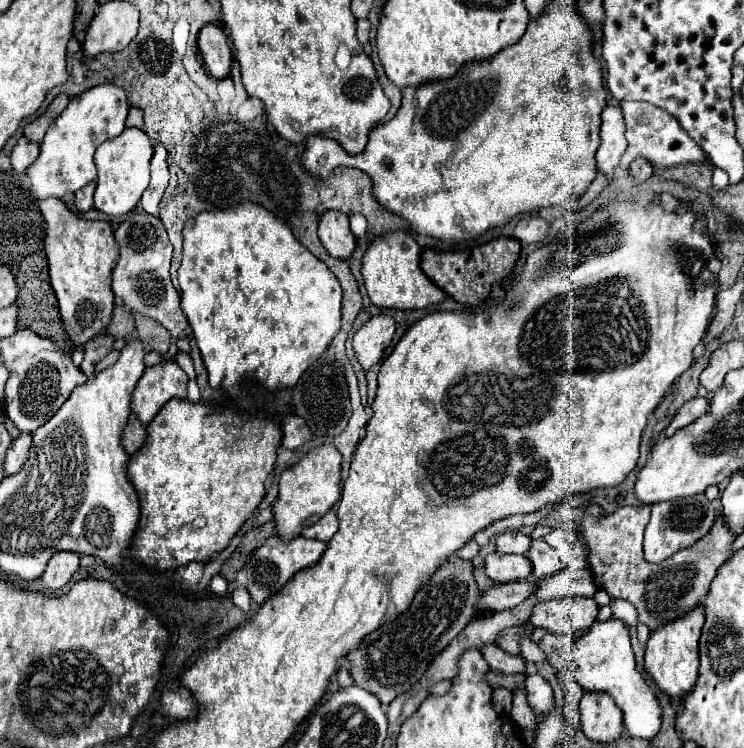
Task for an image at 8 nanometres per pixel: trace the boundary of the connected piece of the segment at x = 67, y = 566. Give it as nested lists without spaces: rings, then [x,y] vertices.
[[[69,551],[53,553],[53,557],[47,563],[47,569],[41,575],[43,587],[47,591],[63,589],[69,583],[69,579],[73,577],[73,573],[77,571],[77,565],[79,565],[79,555],[69,553]]]

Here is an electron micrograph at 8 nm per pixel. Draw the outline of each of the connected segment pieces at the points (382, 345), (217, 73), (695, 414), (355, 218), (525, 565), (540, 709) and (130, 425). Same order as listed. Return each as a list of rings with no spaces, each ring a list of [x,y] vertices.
[[[389,315],[371,317],[353,337],[355,357],[363,371],[369,371],[373,365],[383,361],[385,349],[391,343],[395,333],[395,321]]]
[[[213,23],[203,25],[197,35],[197,47],[205,61],[207,71],[215,79],[225,79],[229,75],[233,57],[231,57],[231,49],[229,49],[227,35],[223,33],[223,29]]]
[[[695,397],[691,401],[687,401],[673,417],[673,421],[669,423],[669,427],[665,429],[665,435],[671,437],[675,431],[683,429],[685,425],[689,425],[691,421],[703,417],[709,413],[709,399],[707,397]]]
[[[355,214],[349,217],[350,229],[357,239],[363,239],[367,236],[367,221],[363,215]]]
[[[491,553],[485,557],[485,575],[495,583],[521,581],[531,575],[531,561],[525,555]]]
[[[537,673],[537,675],[529,675],[529,677],[527,677],[525,691],[527,691],[527,701],[529,701],[529,705],[535,709],[537,717],[541,719],[543,713],[553,705],[551,685]]]
[[[131,413],[129,415],[129,421],[127,421],[125,429],[123,429],[123,435],[121,435],[121,445],[127,451],[127,455],[133,455],[135,451],[141,449],[143,441],[145,441],[145,427]]]

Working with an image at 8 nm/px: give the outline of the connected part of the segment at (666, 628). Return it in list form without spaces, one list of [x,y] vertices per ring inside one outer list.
[[[699,605],[691,613],[655,629],[645,647],[645,671],[655,681],[655,685],[671,699],[683,699],[685,693],[691,693],[697,681],[699,671],[699,637],[703,627],[703,607]]]

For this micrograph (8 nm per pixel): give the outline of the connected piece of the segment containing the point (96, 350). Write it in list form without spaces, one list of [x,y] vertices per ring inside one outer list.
[[[97,335],[93,337],[89,343],[85,343],[85,353],[83,353],[83,363],[81,363],[81,371],[89,377],[93,373],[95,363],[99,363],[113,347],[113,337],[111,335]]]

